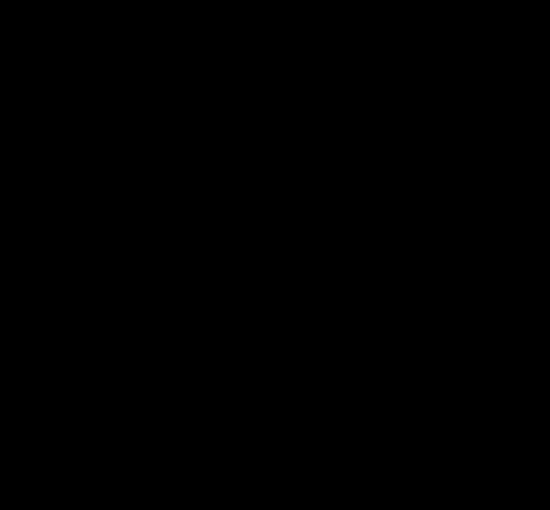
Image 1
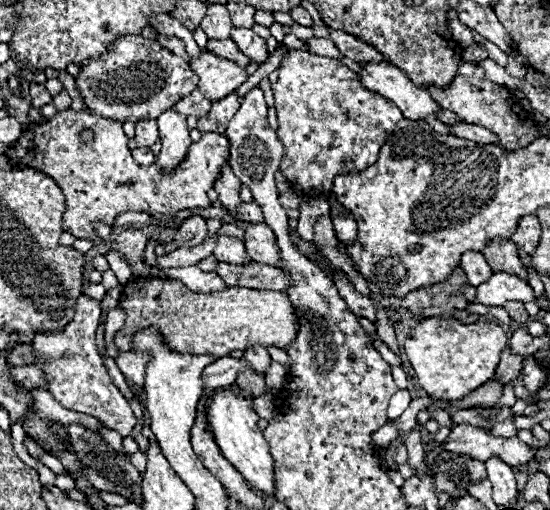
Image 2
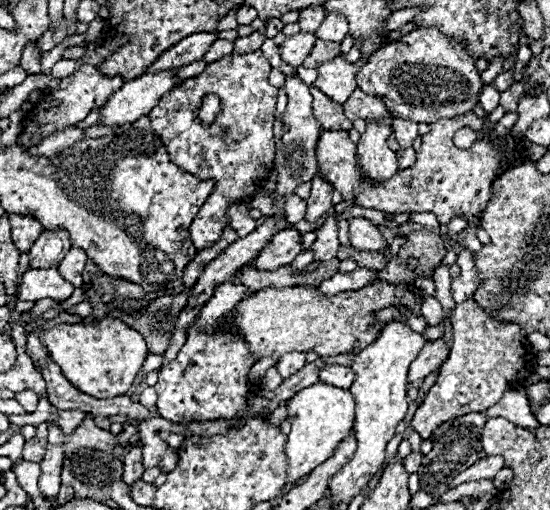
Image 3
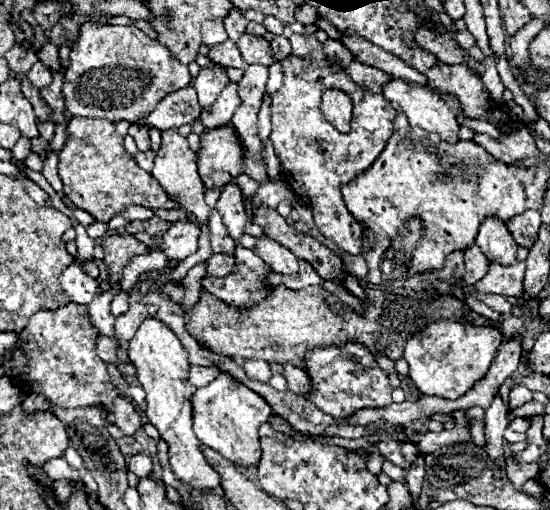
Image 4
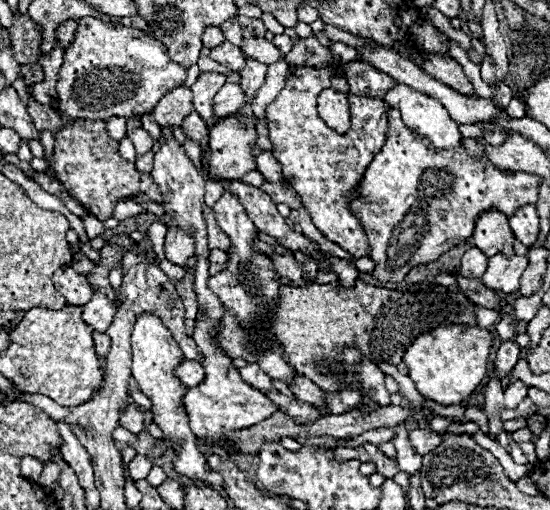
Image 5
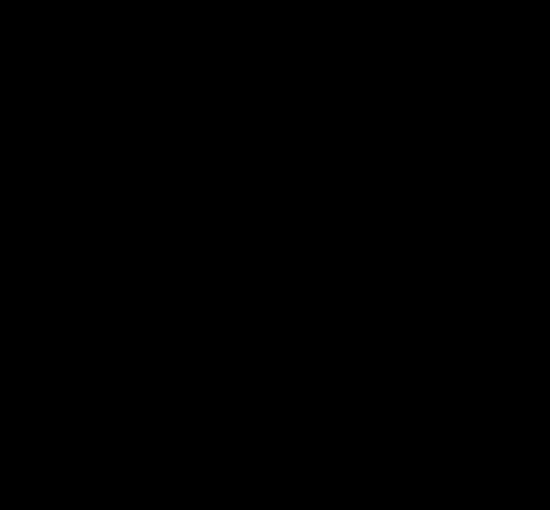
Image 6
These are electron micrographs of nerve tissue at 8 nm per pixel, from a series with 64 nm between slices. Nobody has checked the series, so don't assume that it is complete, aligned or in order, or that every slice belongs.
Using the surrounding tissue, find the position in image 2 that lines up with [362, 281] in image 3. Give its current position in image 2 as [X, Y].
[187, 281]

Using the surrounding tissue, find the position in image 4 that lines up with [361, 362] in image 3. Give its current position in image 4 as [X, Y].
[188, 362]

